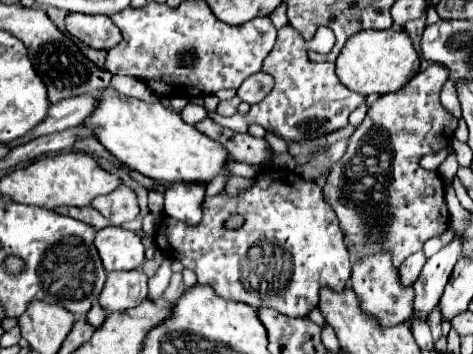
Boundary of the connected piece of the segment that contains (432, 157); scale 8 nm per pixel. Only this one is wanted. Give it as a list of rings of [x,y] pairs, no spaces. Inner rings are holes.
[[[448,145],[448,147],[444,147],[444,149],[436,151],[436,153],[430,153],[430,155],[422,157],[422,159],[420,159],[420,165],[422,165],[424,169],[434,169],[434,171],[436,171],[450,153],[454,153],[454,149]]]

